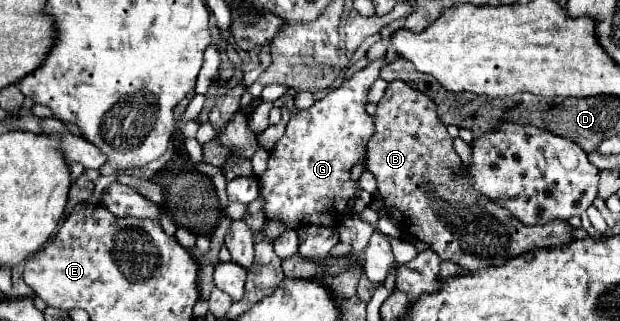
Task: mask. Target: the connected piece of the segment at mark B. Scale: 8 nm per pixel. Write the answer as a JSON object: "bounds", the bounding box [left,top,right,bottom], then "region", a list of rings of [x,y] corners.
{"bounds":[366,80,576,272],"region":[[[402,80],[390,82],[382,100],[378,102],[374,124],[376,124],[376,132],[366,146],[366,158],[368,158],[368,170],[376,176],[378,192],[384,200],[388,216],[396,220],[396,224],[400,226],[404,234],[414,236],[420,242],[428,244],[444,260],[452,260],[464,270],[476,272],[476,270],[482,270],[484,266],[486,268],[502,266],[508,260],[522,256],[526,252],[532,252],[536,248],[554,248],[554,246],[564,246],[576,240],[572,236],[574,228],[568,222],[530,228],[514,220],[504,208],[498,208],[496,204],[490,204],[488,200],[474,196],[470,188],[462,188],[462,184],[458,184],[458,180],[452,178],[452,168],[460,164],[460,156],[456,154],[452,146],[452,138],[446,132],[446,126],[442,124],[436,112],[434,100],[426,96],[424,92],[408,86]]]}

